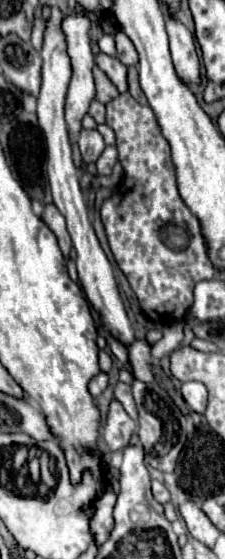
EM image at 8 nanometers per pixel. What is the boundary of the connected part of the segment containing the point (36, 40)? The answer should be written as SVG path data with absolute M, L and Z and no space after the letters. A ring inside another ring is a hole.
M35 18L33 34L31 34L31 44L37 50L41 50L41 44L43 44L43 26L45 26L45 20L43 18Z

